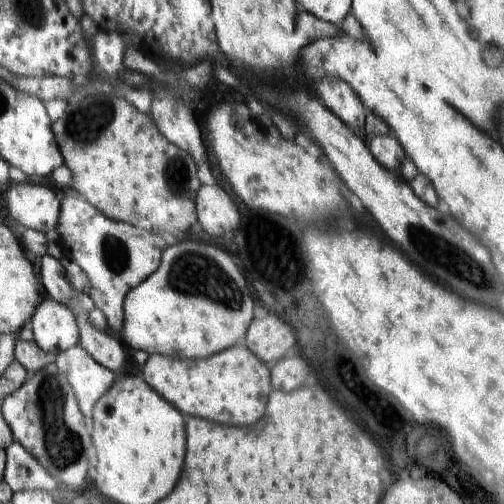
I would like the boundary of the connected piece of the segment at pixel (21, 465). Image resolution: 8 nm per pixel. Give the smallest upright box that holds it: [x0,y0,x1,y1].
[5,440,62,493]

